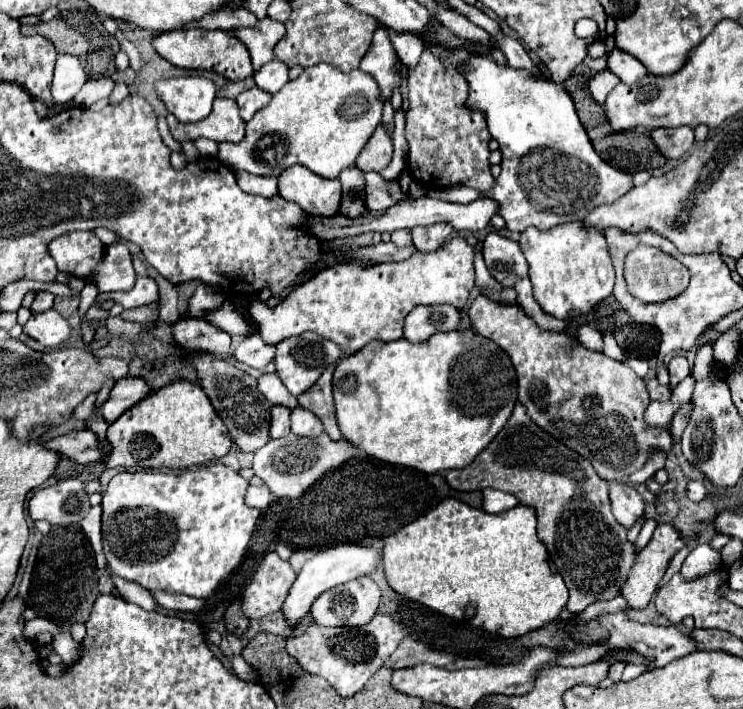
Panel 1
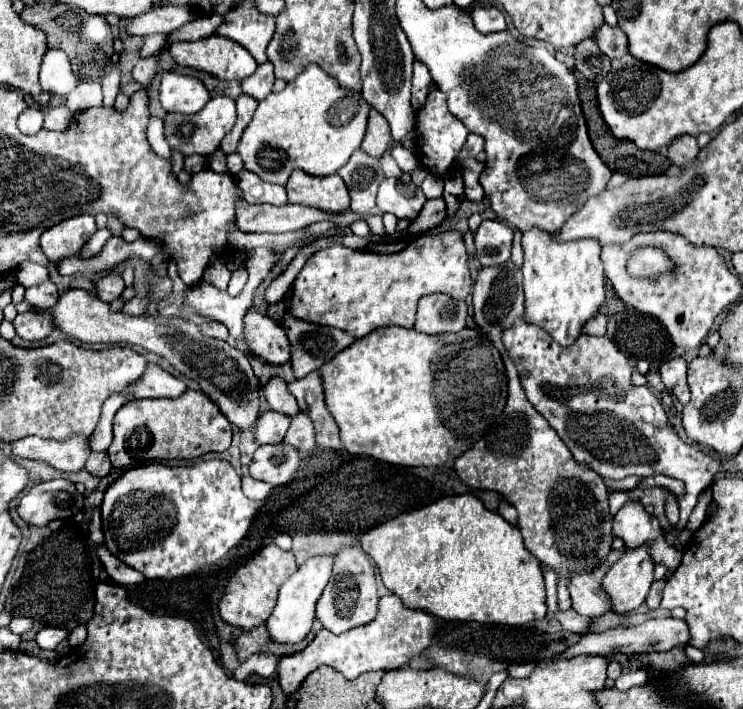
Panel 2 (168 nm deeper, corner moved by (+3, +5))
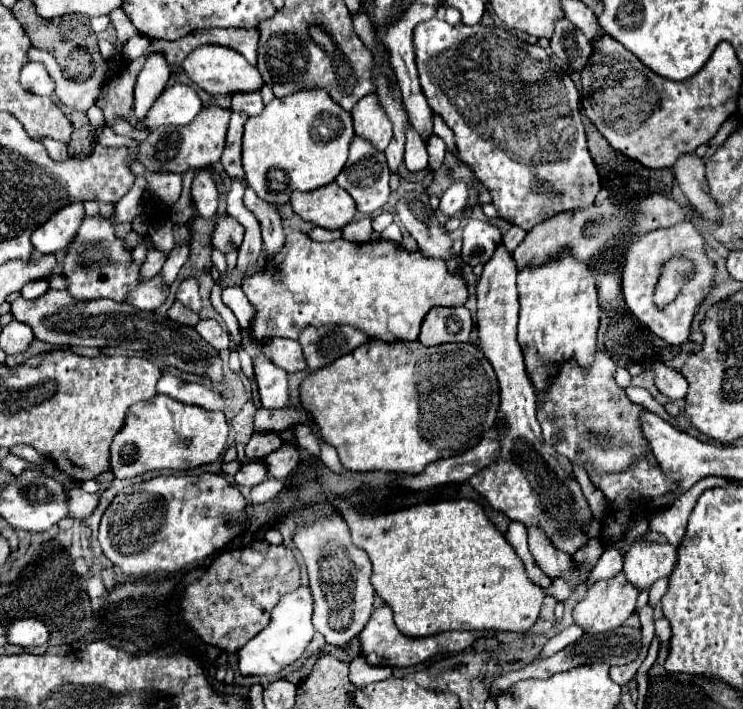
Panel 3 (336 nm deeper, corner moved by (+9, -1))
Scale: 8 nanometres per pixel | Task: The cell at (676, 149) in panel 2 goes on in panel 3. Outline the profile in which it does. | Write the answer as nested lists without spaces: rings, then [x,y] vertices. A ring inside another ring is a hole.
[[[681,155],[677,165],[673,167],[679,187],[685,193],[685,197],[693,203],[693,207],[709,221],[719,221],[719,207],[713,203],[713,197],[709,195],[709,185],[705,183],[705,163],[703,159],[697,159],[697,155]]]

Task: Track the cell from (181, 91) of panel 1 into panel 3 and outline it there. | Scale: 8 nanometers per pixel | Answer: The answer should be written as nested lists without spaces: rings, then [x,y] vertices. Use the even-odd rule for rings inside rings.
[[[175,83],[155,99],[155,103],[151,105],[141,123],[149,131],[161,125],[187,125],[195,119],[199,111],[201,111],[199,95],[191,87]]]

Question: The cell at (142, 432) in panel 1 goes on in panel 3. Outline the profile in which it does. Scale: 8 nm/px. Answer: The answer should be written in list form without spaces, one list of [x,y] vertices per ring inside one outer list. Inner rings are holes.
[[[155,395],[129,407],[123,427],[111,443],[111,467],[117,479],[133,479],[155,469],[195,469],[219,459],[227,443],[227,419],[223,411],[207,411],[185,405],[169,395]]]

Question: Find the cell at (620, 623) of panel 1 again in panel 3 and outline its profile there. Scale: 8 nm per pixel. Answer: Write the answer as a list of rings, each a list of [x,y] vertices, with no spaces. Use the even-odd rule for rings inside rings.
[[[527,527],[527,535],[529,535],[529,551],[533,553],[533,559],[543,569],[545,575],[549,575],[551,579],[561,577],[575,585],[585,583],[583,573],[573,567],[571,557],[565,555],[563,551],[557,551],[557,547],[549,543],[549,537],[545,535],[545,531],[541,531],[541,527]]]

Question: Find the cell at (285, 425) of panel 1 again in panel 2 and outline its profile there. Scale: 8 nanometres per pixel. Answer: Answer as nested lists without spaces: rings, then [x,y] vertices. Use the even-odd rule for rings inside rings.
[[[265,411],[255,427],[255,443],[265,445],[265,443],[281,443],[285,433],[289,429],[289,417],[277,411]]]

